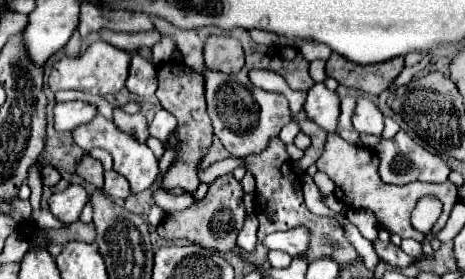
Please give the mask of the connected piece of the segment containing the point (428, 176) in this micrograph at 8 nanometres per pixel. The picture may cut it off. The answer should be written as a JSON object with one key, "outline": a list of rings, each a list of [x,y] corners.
{"outline":[[[398,132],[392,140],[380,140],[376,146],[380,156],[380,178],[392,184],[406,184],[414,180],[422,182],[446,182],[448,164],[412,142],[406,132]]]}

